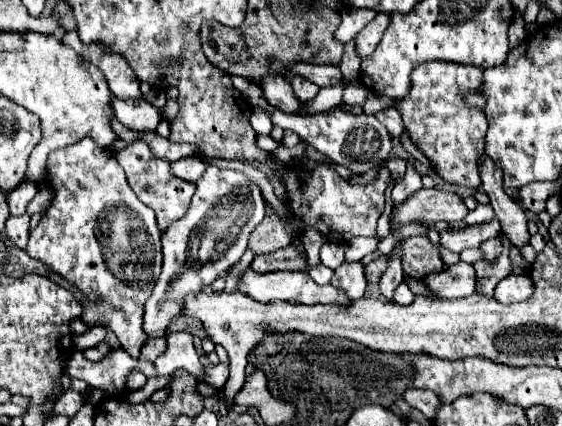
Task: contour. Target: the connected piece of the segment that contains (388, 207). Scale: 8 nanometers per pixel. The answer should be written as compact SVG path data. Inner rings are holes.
M392 179L388 188L386 189L386 192L385 192L385 200L386 200L385 209L384 209L384 211L383 211L383 213L382 213L380 219L378 220L378 223L377 223L376 235L377 235L377 238L379 240L385 238L390 233L389 215L392 211L391 191L395 185L394 184L395 182L393 182L393 181L395 181L395 180Z

